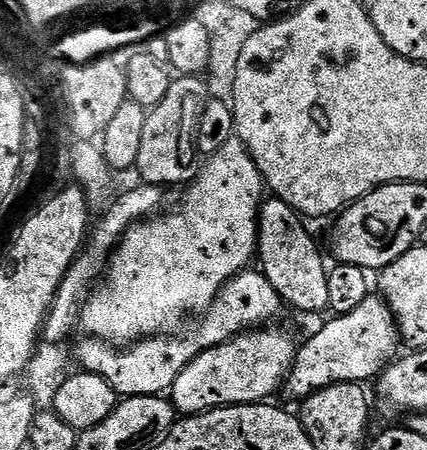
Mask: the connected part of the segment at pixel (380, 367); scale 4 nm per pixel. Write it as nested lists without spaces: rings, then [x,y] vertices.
[[[370,294],[352,313],[330,317],[330,320],[307,341],[297,348],[294,364],[284,384],[285,394],[297,401],[304,401],[312,393],[334,383],[361,383],[366,379],[377,380],[399,354],[400,340],[394,314],[377,294]]]

